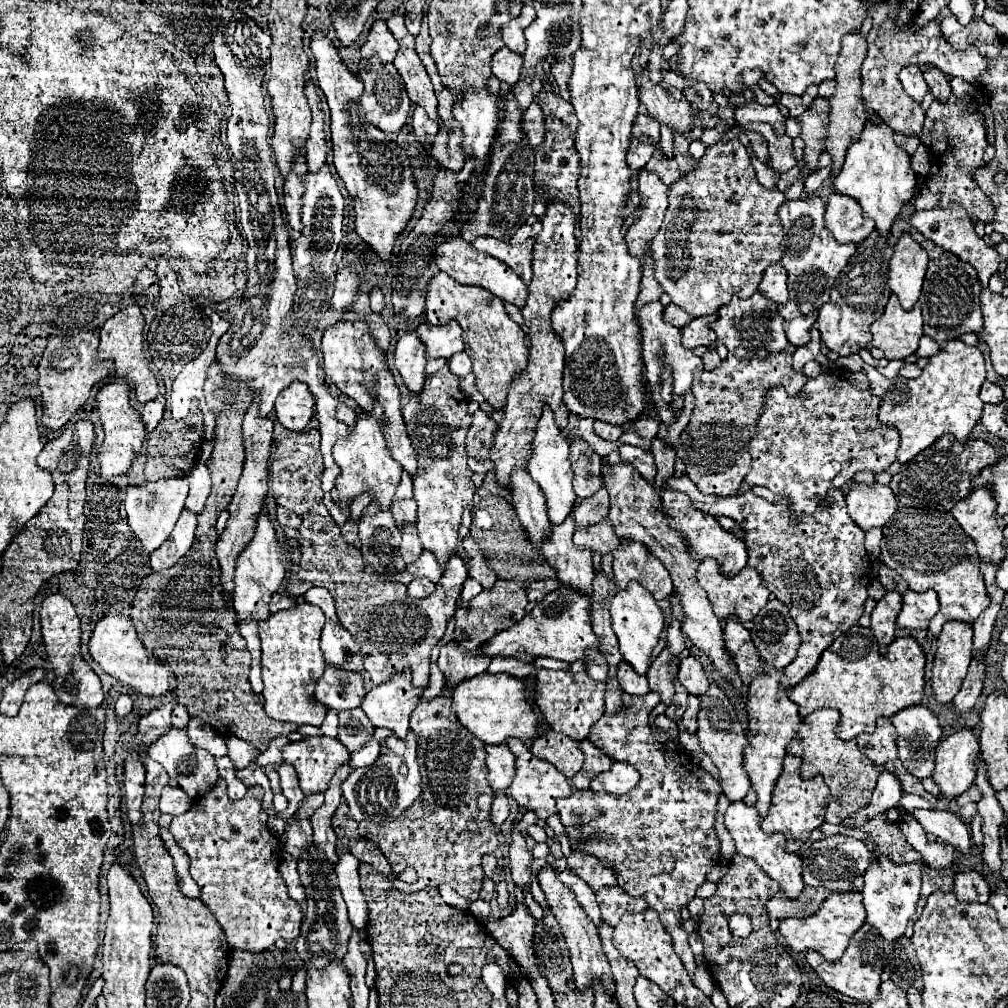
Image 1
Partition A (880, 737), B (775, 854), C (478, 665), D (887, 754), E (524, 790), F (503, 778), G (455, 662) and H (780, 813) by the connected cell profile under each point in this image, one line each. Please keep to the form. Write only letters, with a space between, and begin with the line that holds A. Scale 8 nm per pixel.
A D
B
C G
E
F
H

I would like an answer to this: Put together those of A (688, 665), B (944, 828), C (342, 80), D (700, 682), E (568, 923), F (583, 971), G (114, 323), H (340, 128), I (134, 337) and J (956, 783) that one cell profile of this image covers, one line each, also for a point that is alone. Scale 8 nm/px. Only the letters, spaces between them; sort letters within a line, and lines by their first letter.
A D
B
C H
E F
G I
J

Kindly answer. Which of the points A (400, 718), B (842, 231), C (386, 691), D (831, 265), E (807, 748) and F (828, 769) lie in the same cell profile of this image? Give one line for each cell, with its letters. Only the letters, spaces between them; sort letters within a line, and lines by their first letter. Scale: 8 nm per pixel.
A C
B
D
E F

